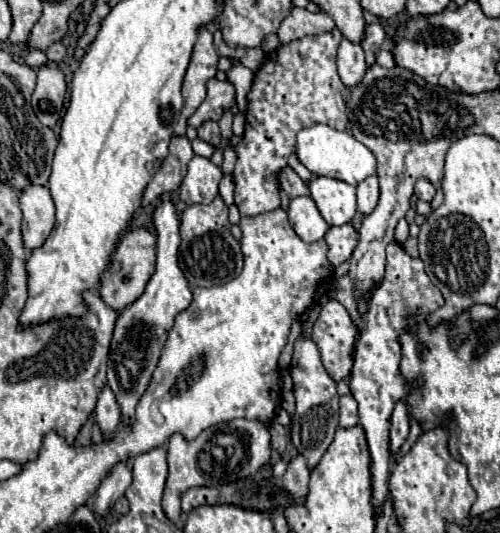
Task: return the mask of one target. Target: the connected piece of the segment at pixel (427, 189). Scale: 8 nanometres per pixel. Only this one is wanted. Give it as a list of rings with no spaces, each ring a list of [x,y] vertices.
[[[420,178],[420,180],[416,182],[414,194],[416,194],[416,198],[418,198],[418,200],[426,200],[426,202],[432,202],[432,198],[434,198],[434,192],[436,192],[436,188],[434,188],[434,186],[432,186],[428,180]]]

